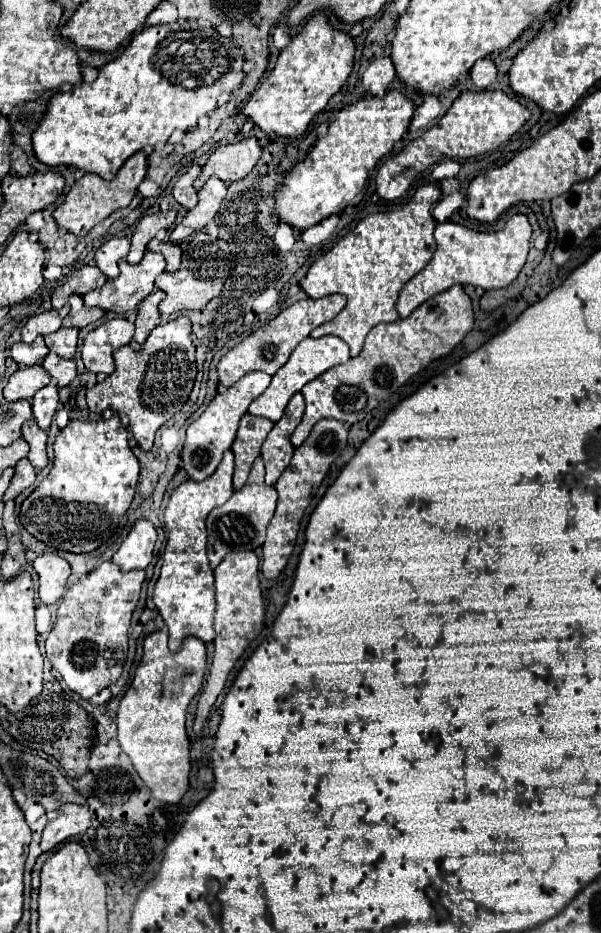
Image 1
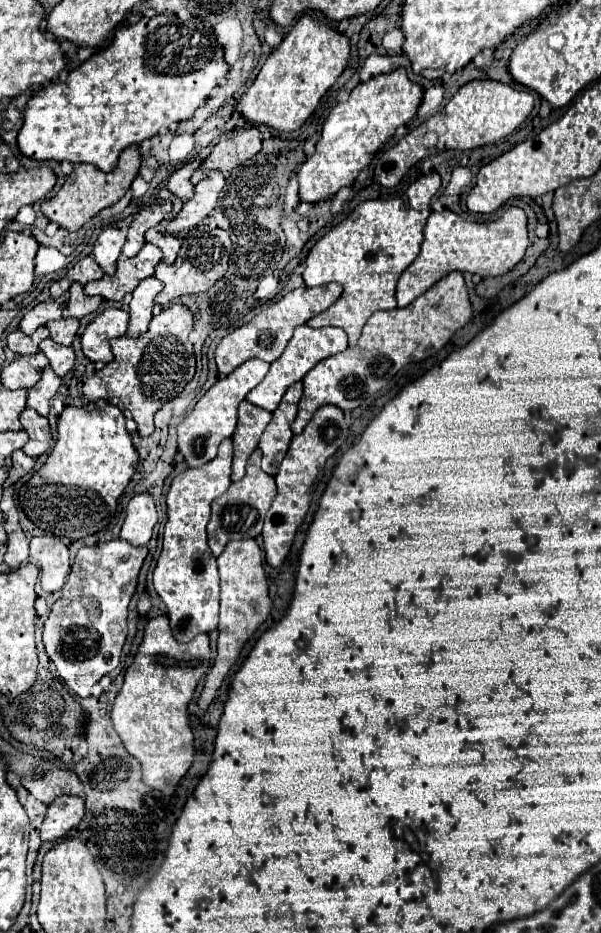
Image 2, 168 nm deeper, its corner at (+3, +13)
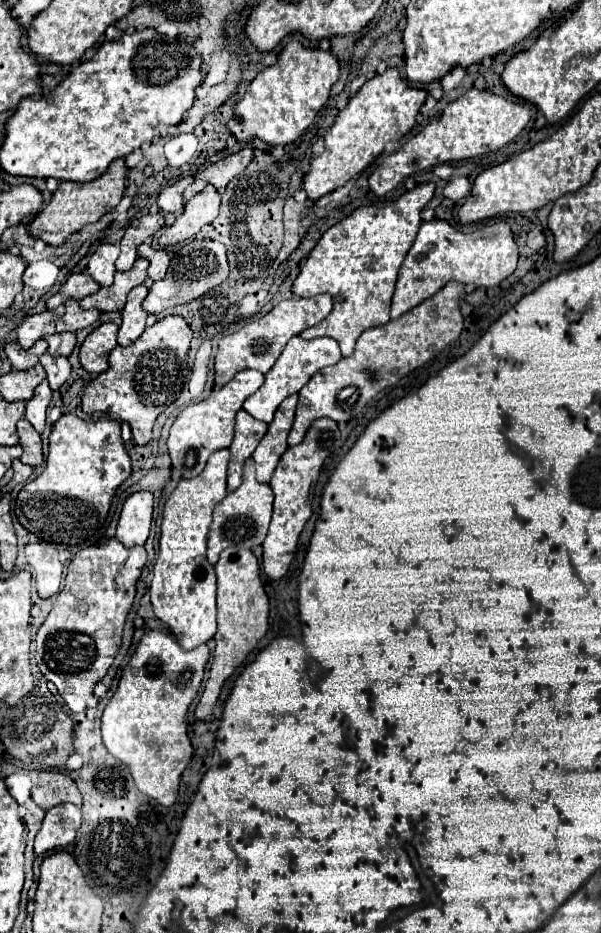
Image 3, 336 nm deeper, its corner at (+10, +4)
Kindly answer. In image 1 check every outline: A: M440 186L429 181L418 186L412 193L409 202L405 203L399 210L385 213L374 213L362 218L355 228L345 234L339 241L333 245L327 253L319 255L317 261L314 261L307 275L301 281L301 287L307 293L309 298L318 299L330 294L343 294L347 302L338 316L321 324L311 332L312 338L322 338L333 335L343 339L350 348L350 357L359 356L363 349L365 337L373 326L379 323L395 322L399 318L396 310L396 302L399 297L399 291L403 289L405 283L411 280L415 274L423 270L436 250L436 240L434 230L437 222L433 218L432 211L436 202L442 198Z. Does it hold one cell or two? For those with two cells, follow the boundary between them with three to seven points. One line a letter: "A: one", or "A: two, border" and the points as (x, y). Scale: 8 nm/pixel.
A: one

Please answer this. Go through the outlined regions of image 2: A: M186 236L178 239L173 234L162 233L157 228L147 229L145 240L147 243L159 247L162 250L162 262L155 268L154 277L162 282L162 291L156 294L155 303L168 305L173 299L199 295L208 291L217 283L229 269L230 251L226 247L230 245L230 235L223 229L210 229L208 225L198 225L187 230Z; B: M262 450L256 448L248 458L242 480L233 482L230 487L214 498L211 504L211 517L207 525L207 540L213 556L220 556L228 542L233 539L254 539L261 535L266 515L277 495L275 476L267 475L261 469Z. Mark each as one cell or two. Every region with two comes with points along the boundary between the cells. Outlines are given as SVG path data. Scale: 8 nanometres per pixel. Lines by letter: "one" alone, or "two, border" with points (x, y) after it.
A: two, border (180, 239), (177, 257), (171, 263), (162, 262)
B: one

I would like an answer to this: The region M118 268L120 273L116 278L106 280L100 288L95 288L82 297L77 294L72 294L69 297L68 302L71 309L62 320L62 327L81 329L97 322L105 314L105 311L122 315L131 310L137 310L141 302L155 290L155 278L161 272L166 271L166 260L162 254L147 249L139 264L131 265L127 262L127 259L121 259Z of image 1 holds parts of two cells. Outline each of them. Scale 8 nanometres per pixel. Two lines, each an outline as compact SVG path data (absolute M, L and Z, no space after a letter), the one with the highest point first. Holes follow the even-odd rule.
M147 249L139 264L131 265L127 262L127 259L121 259L118 268L120 273L116 278L106 280L103 286L95 288L82 296L85 306L102 308L103 311L116 312L120 315L131 310L137 310L141 302L155 290L155 278L161 272L166 271L166 260L162 254Z
M77 294L69 297L70 310L62 320L62 327L85 328L97 322L105 314L102 308L88 307Z

